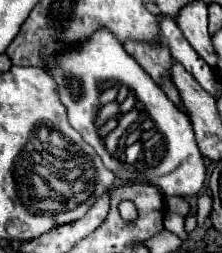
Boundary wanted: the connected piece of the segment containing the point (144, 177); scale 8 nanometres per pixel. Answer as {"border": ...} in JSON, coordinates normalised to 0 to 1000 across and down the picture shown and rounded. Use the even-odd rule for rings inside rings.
{"border":[[[450,115],[396,178],[342,178],[342,209],[288,209],[252,257],[198,257],[189,265],[225,304],[243,304],[261,336],[270,399],[288,407],[306,439],[315,494],[378,542],[396,573],[432,589],[468,652],[550,715],[568,723],[685,723],[721,739],[748,771],[883,771],[928,700],[928,652],[910,628],[910,605],[883,573],[874,518],[856,470],[739,383],[739,360],[613,257],[577,209],[559,209],[559,186],[505,130],[477,115]],[[450,328],[532,328],[577,344],[622,415],[622,470],[586,478],[541,542],[541,565],[514,605],[495,605],[441,534],[441,510],[423,494],[423,470],[450,431]]]}

